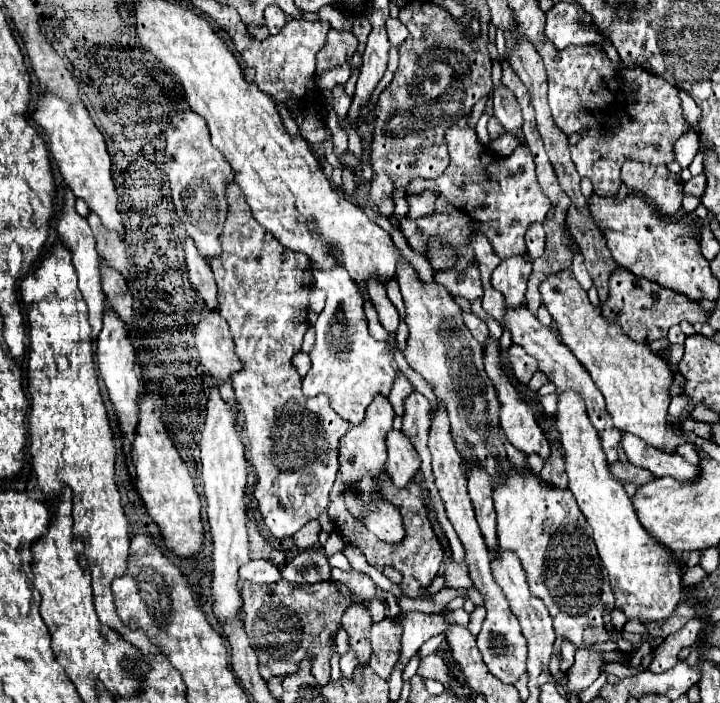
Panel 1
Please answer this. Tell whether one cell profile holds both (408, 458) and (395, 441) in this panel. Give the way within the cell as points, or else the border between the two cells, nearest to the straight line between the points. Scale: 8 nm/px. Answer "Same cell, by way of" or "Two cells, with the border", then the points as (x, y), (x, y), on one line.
Same cell, by way of (404, 449)

